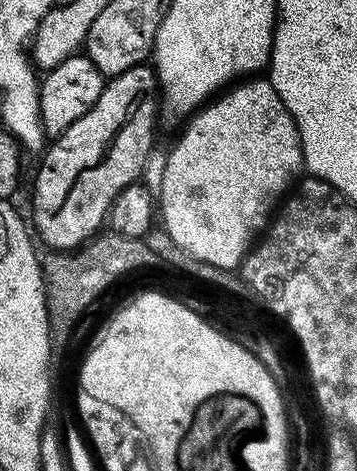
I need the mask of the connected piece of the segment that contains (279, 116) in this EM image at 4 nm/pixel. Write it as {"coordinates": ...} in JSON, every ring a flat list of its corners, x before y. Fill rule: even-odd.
{"coordinates":[[266,76,231,85,186,124,182,139,166,158,162,191,156,194,161,225,196,260,234,270,241,267,242,259,267,229,280,199,303,173,298,125]]}

